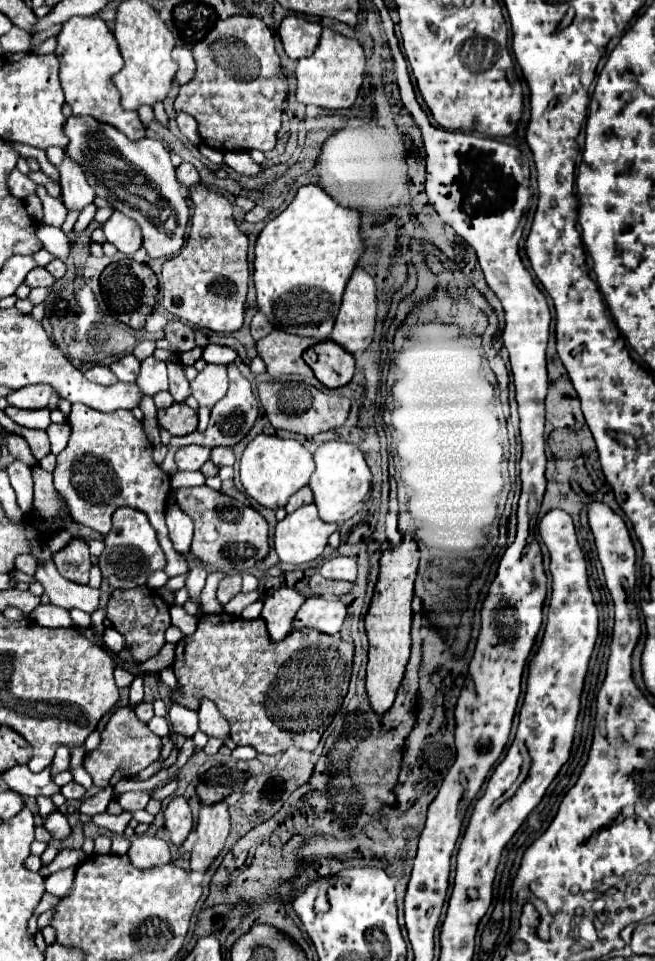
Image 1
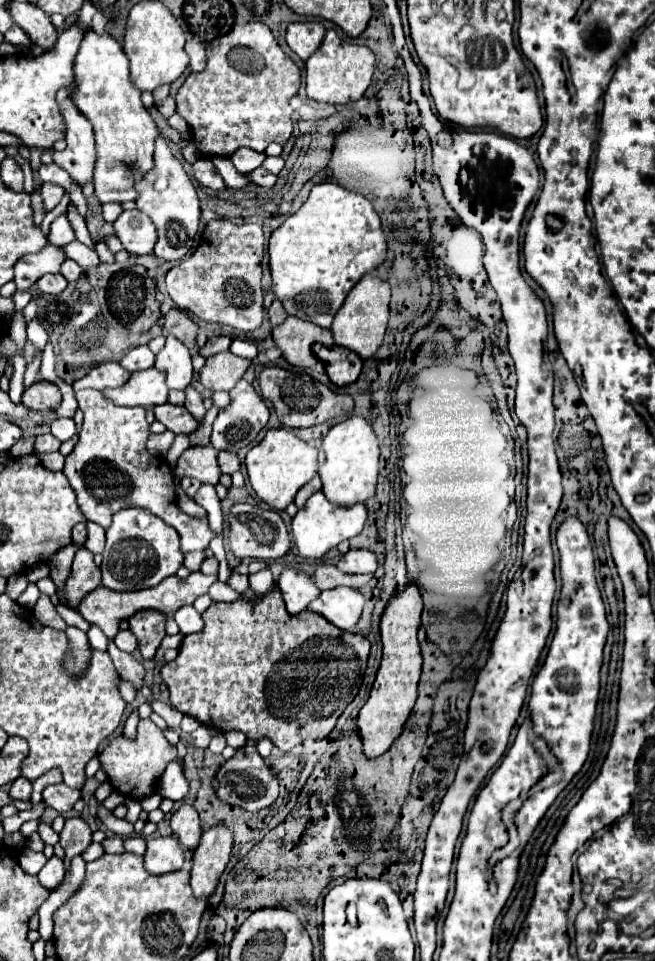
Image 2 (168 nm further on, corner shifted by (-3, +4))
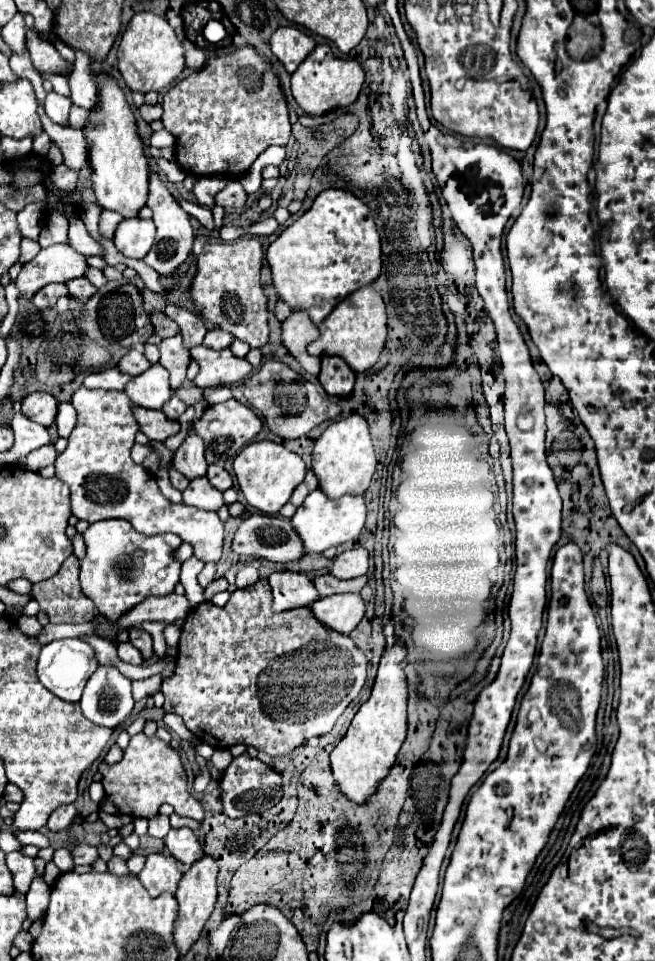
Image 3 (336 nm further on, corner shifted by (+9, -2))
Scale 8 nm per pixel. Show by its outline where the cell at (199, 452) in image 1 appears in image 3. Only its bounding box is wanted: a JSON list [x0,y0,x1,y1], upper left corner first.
[184,478,224,512]

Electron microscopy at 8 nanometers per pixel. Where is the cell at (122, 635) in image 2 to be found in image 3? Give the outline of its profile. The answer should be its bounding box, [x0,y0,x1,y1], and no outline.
[118,644,144,664]

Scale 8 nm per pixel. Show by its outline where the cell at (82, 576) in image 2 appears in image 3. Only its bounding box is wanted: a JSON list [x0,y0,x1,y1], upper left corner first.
[32,554,96,624]

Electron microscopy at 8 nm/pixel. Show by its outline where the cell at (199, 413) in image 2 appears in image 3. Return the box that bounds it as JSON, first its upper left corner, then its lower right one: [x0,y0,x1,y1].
[174,430,208,480]

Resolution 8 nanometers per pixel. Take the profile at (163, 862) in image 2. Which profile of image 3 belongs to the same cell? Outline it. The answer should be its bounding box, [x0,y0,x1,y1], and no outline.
[138,854,182,898]

